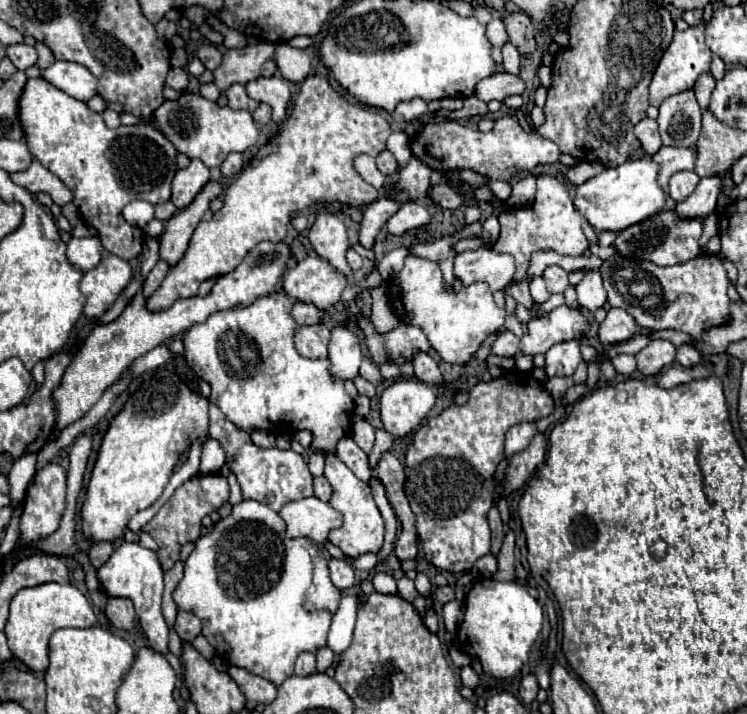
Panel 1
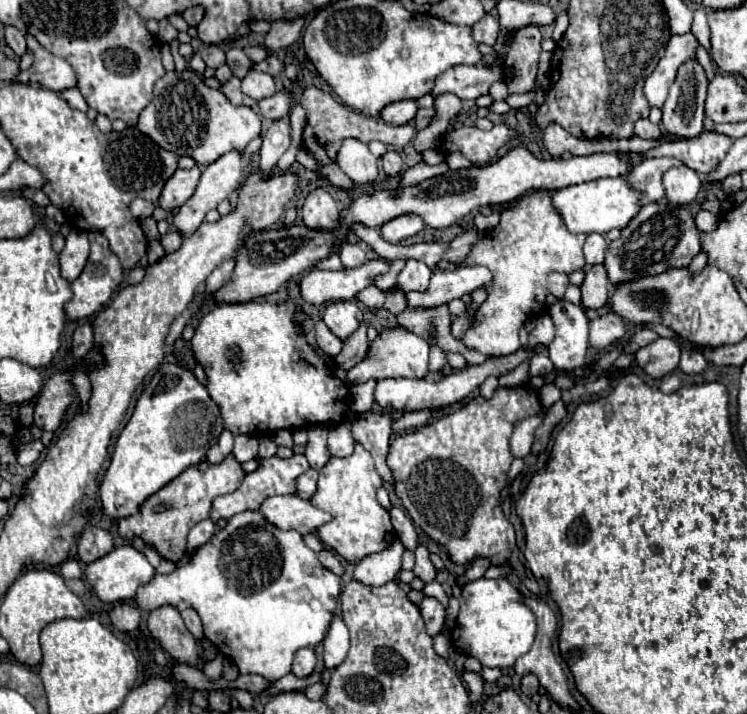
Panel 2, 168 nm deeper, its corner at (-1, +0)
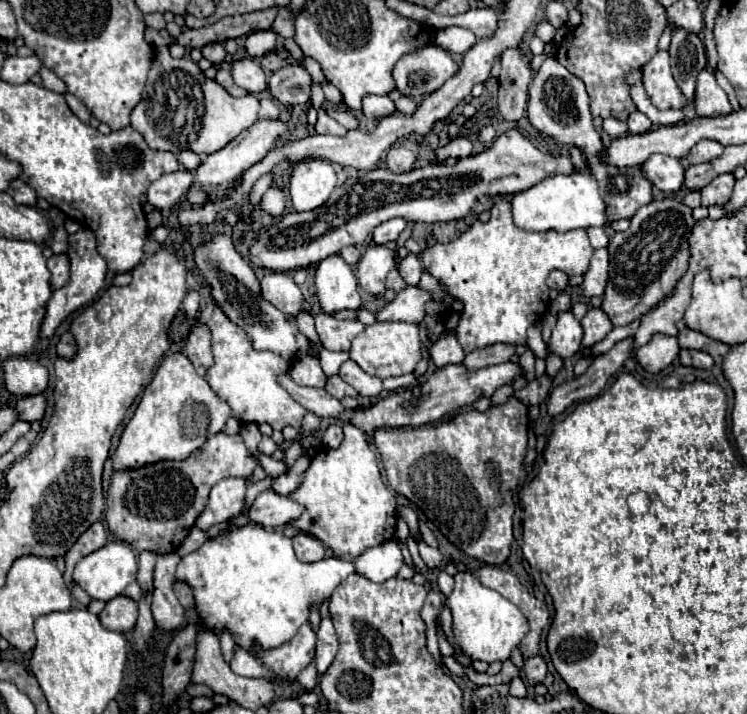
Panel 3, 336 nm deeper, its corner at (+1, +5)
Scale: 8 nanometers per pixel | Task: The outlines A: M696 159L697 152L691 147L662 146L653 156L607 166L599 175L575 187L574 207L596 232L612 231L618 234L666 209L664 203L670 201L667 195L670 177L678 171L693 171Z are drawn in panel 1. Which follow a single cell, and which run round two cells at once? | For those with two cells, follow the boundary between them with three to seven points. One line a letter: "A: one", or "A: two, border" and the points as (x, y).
A: two, border (651, 156), (650, 158), (658, 168), (656, 181), (666, 192)

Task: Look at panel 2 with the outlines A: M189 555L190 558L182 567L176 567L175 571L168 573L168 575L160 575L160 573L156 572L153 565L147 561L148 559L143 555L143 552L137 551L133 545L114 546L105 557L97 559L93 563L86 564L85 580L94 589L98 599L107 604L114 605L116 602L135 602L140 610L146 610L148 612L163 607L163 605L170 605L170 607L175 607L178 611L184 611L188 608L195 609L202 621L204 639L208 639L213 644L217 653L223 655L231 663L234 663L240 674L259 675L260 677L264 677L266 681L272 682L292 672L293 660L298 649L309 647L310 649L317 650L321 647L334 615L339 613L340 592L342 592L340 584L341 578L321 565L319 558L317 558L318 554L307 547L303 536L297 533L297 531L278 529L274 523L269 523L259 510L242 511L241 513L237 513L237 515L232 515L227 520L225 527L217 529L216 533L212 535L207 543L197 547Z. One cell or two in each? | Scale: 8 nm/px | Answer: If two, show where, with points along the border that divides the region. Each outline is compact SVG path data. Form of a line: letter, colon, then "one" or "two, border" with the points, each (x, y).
A: two, border (156, 572), (145, 585), (142, 585), (137, 590), (134, 595), (134, 601)

